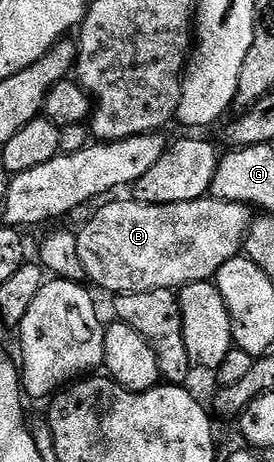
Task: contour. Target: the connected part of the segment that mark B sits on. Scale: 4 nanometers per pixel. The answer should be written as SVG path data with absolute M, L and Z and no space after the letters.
M206 195L191 203L174 205L148 205L132 199L108 201L79 229L77 247L86 278L90 282L93 280L99 288L106 289L109 295L156 289L177 291L183 285L216 278L219 267L223 267L227 259L242 252L245 231L255 216L254 210L248 205L240 205L234 201L217 201L212 195Z

